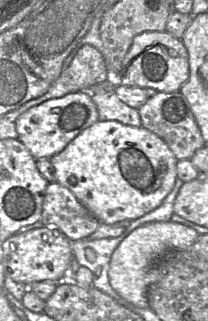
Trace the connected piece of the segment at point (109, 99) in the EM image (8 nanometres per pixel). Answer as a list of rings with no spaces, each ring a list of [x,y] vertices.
[[[115,91],[104,94],[91,93],[91,99],[96,105],[98,120],[118,121],[133,127],[142,125],[139,111],[122,102],[115,94]]]

